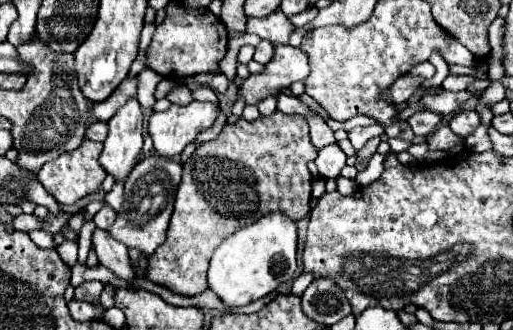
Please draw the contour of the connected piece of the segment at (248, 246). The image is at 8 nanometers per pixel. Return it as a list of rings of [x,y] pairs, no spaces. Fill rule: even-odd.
[[[267,214],[259,222],[237,230],[215,250],[209,266],[209,288],[221,298],[227,308],[247,306],[273,292],[285,270],[285,282],[293,280],[297,270],[297,226],[283,214]]]

